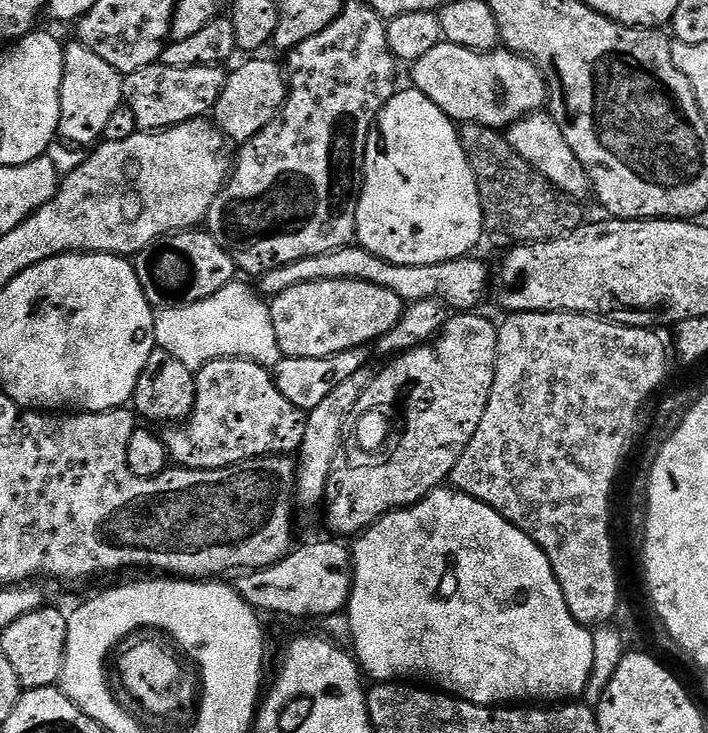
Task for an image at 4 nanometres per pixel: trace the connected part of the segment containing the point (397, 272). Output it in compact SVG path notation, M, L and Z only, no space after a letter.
M349 246L337 252L329 252L326 255L315 256L313 259L304 259L298 263L288 264L286 267L276 268L264 274L259 279L259 291L268 298L280 296L288 289L296 285L306 284L309 281L318 280L352 280L368 282L371 285L380 286L382 289L391 290L398 294L400 300L406 304L416 304L424 300L438 299L449 309L460 314L468 314L480 304L484 291L489 291L490 276L488 280L488 268L479 264L473 258L452 260L450 263L435 264L422 267L398 267L390 264L379 256L373 256L371 252L361 247Z

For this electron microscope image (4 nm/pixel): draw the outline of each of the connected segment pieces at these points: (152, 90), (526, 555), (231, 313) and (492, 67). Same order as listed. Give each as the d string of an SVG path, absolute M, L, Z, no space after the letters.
M153 66L124 80L126 106L133 112L137 129L163 132L191 120L207 117L213 111L224 89L223 67L166 68Z
M441 486L435 492L429 492L419 504L389 512L353 544L356 545L351 545L350 548L352 592L346 615L348 614L348 624L352 627L355 659L367 675L369 672L373 676L373 681L419 682L458 700L469 700L471 704L485 706L512 706L517 702L572 702L587 693L588 679L594 666L593 633L570 614L566 598L562 594L562 586L558 586L558 578L554 578L554 570L544 551L490 506L470 498L464 492Z
M240 283L228 284L218 294L214 294L202 302L196 302L194 306L163 309L156 318L157 349L178 358L178 362L182 362L182 366L193 370L205 368L207 364L215 360L252 360L253 363L260 364L269 370L275 369L282 357L278 338L274 334L272 309L255 291L252 293L246 285Z
M442 42L430 50L428 55L417 60L412 66L412 71L413 87L426 94L453 122L459 122L461 125L481 124L487 128L507 130L524 117L539 113L543 109L540 107L549 103L548 84L540 69L531 60L507 50L475 52L457 44Z

